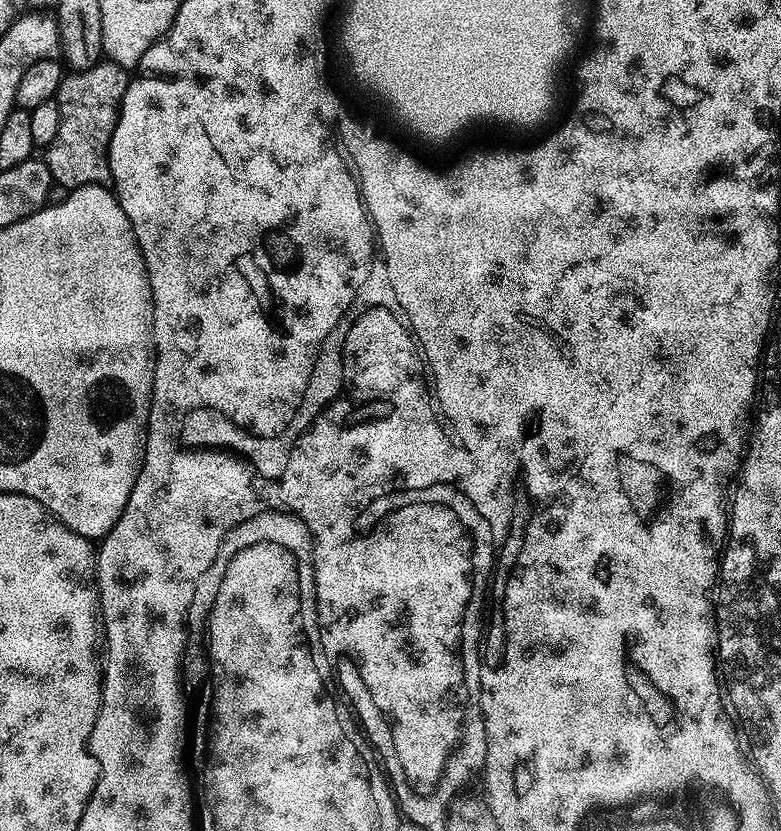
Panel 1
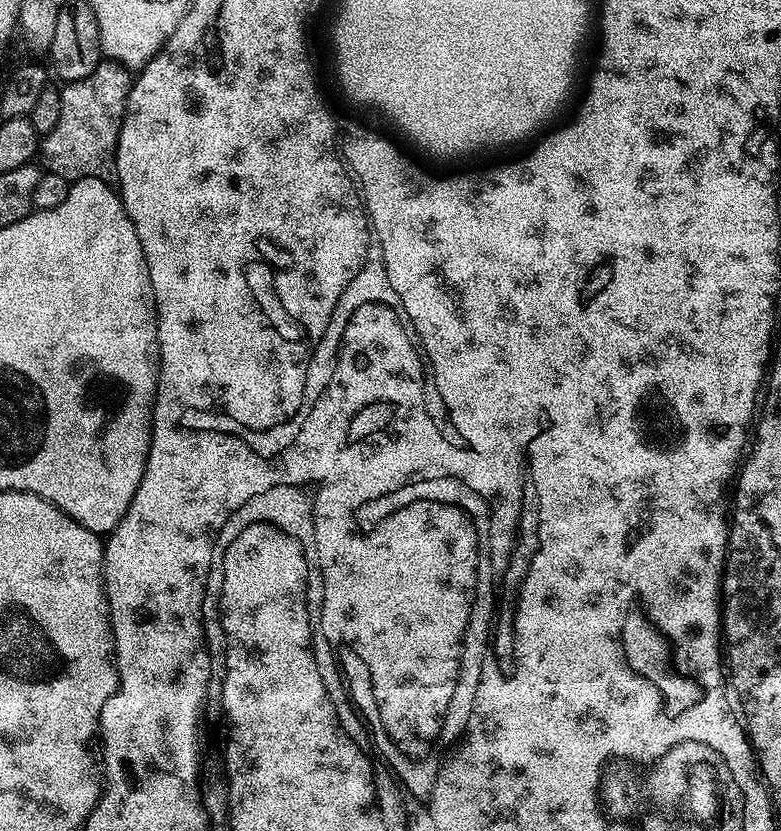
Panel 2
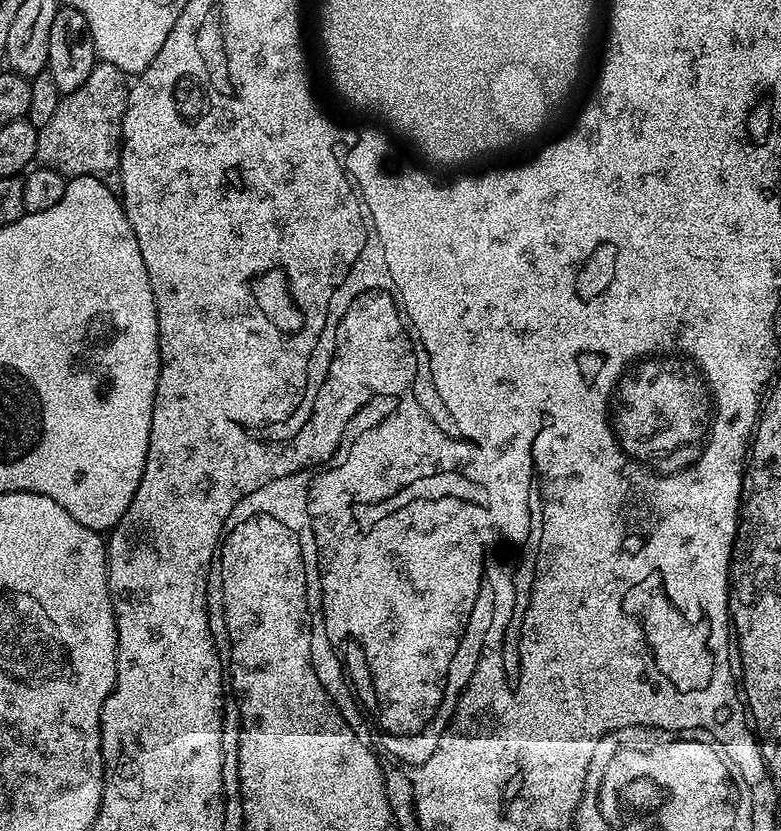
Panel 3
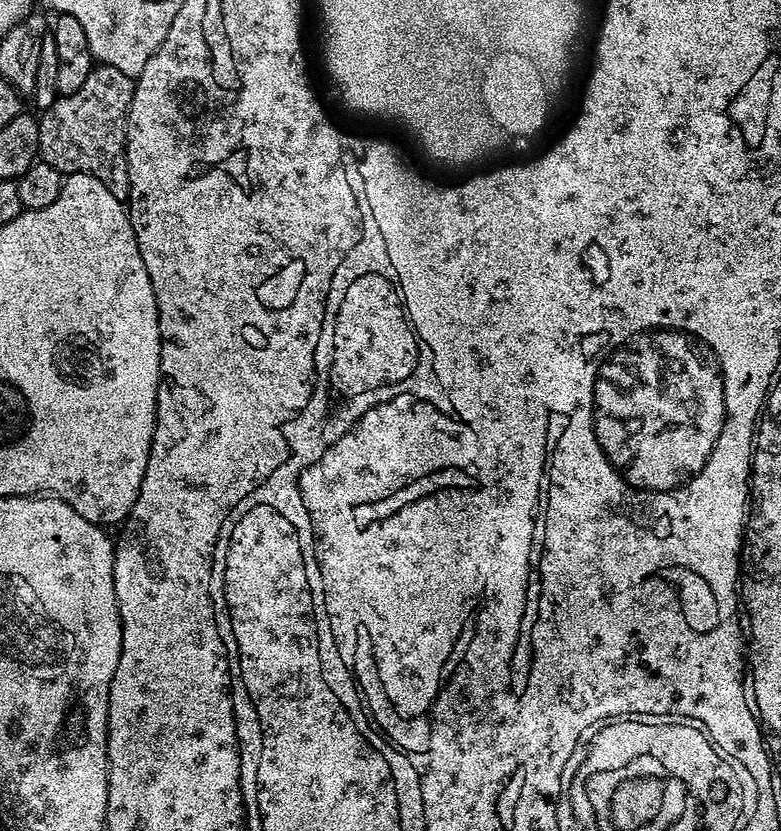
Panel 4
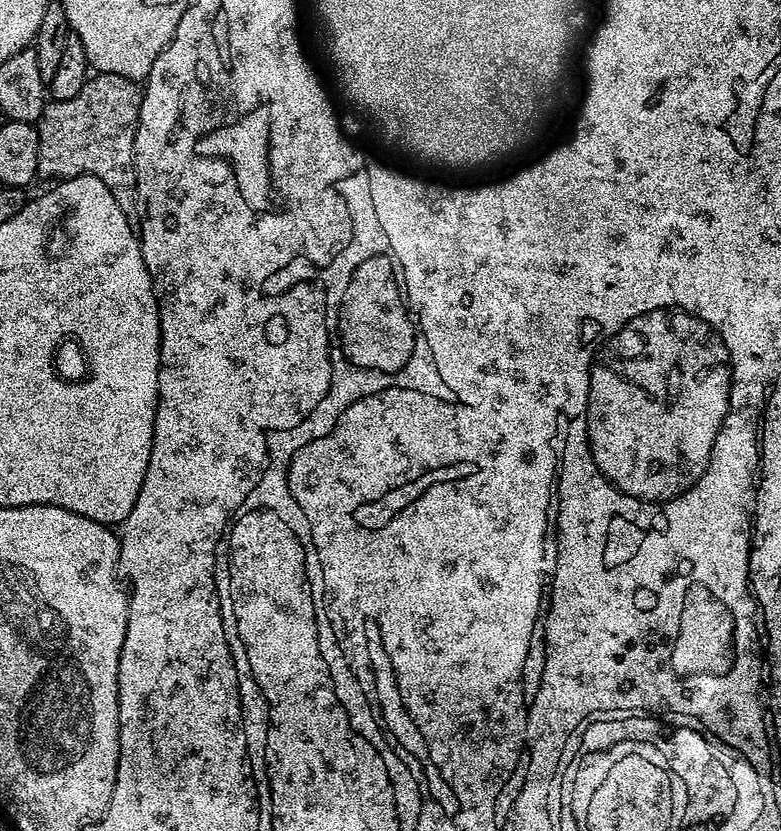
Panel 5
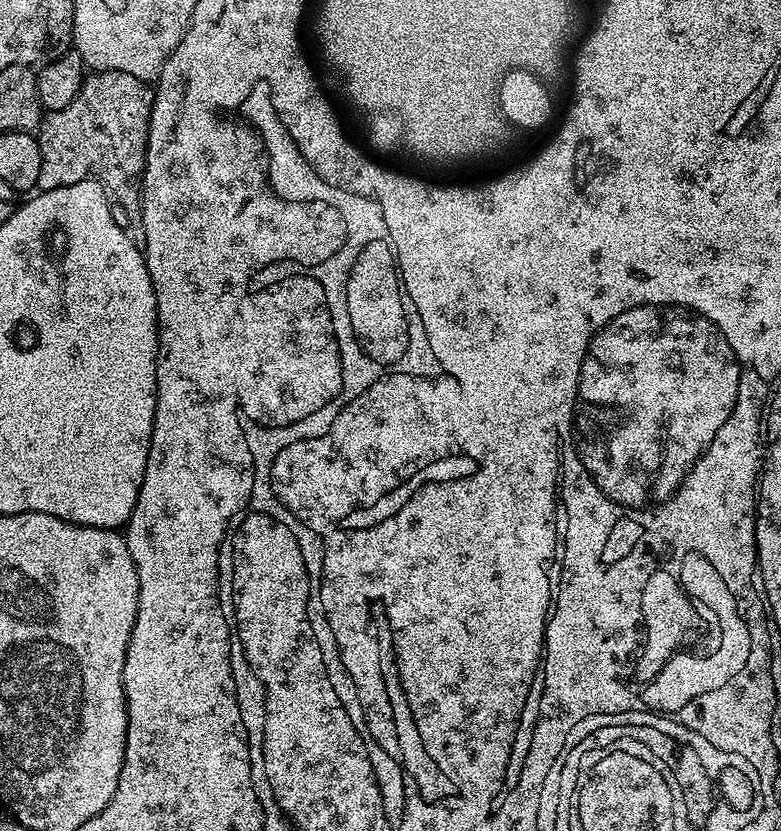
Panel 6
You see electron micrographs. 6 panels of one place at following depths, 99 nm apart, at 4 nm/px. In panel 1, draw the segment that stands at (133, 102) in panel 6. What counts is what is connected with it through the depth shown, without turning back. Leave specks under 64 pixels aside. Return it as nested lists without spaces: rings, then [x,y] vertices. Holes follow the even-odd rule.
[[[104,58],[100,63],[72,70],[65,75],[63,82],[60,83],[60,89],[56,92],[56,105],[60,111],[60,121],[58,122],[58,138],[47,145],[42,158],[48,163],[48,169],[52,175],[53,181],[70,189],[90,186],[91,184],[111,185],[112,175],[110,174],[110,162],[108,161],[108,147],[110,138],[114,134],[114,126],[120,117],[120,103],[128,89],[129,73],[111,60]]]

